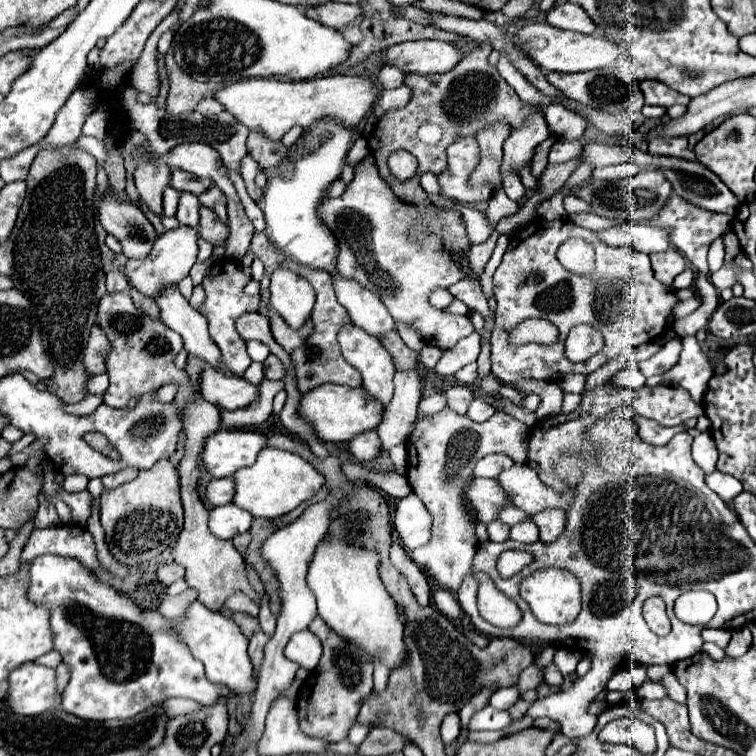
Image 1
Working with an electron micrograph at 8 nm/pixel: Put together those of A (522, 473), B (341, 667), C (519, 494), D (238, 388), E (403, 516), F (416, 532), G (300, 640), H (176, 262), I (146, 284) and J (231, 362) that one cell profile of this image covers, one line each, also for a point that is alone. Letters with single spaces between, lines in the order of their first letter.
A C
B
D
E F
G
H I
J

